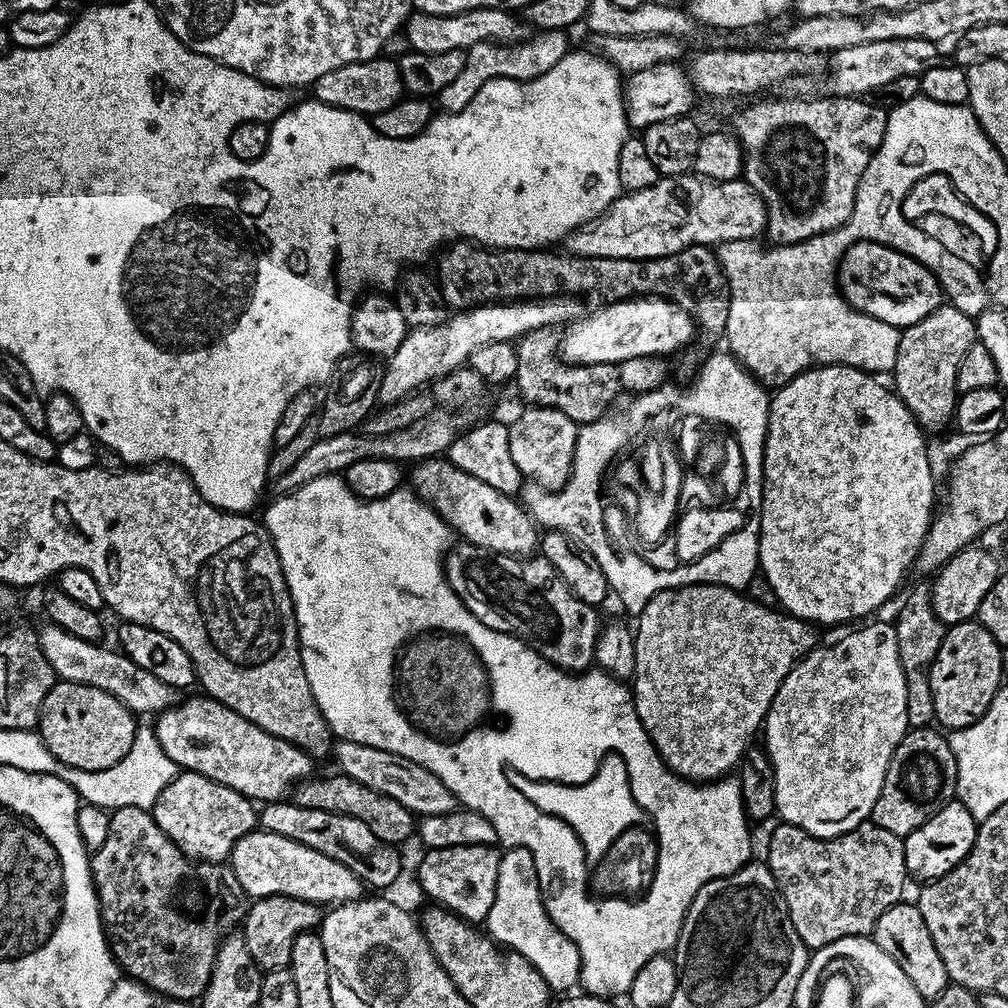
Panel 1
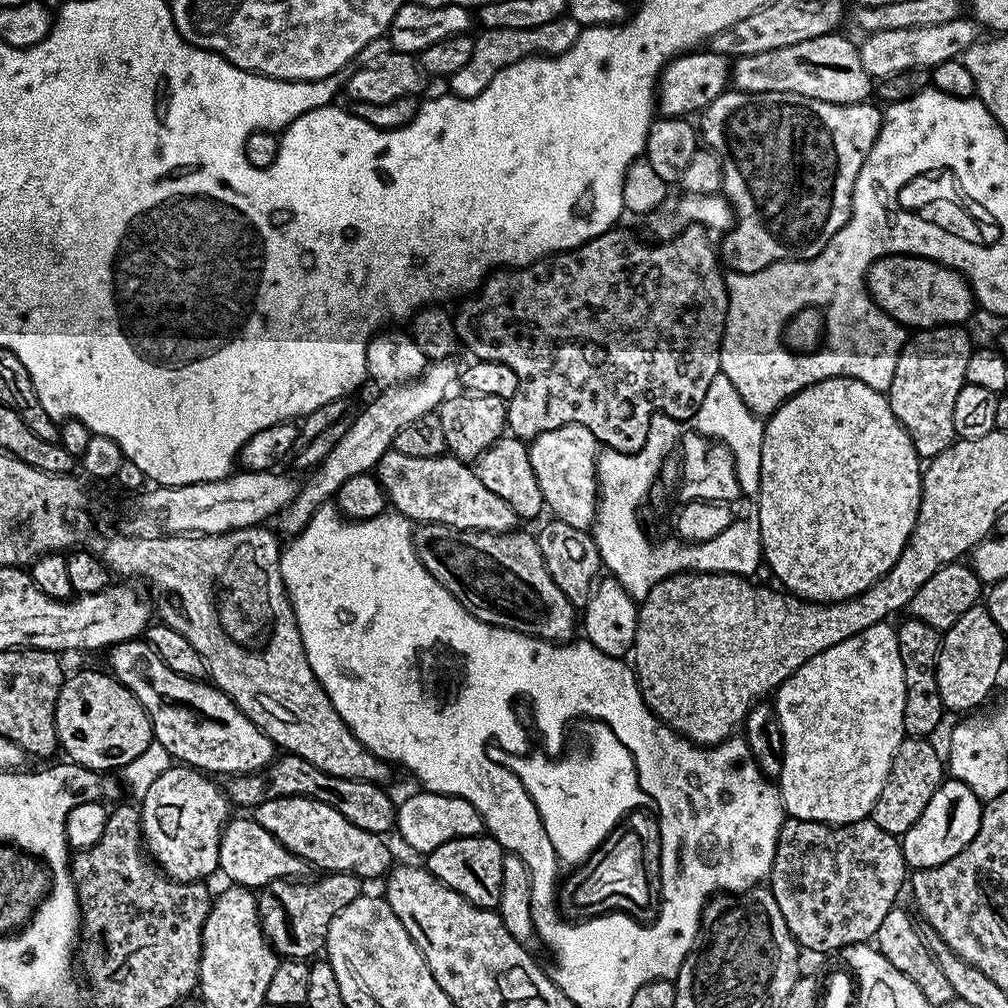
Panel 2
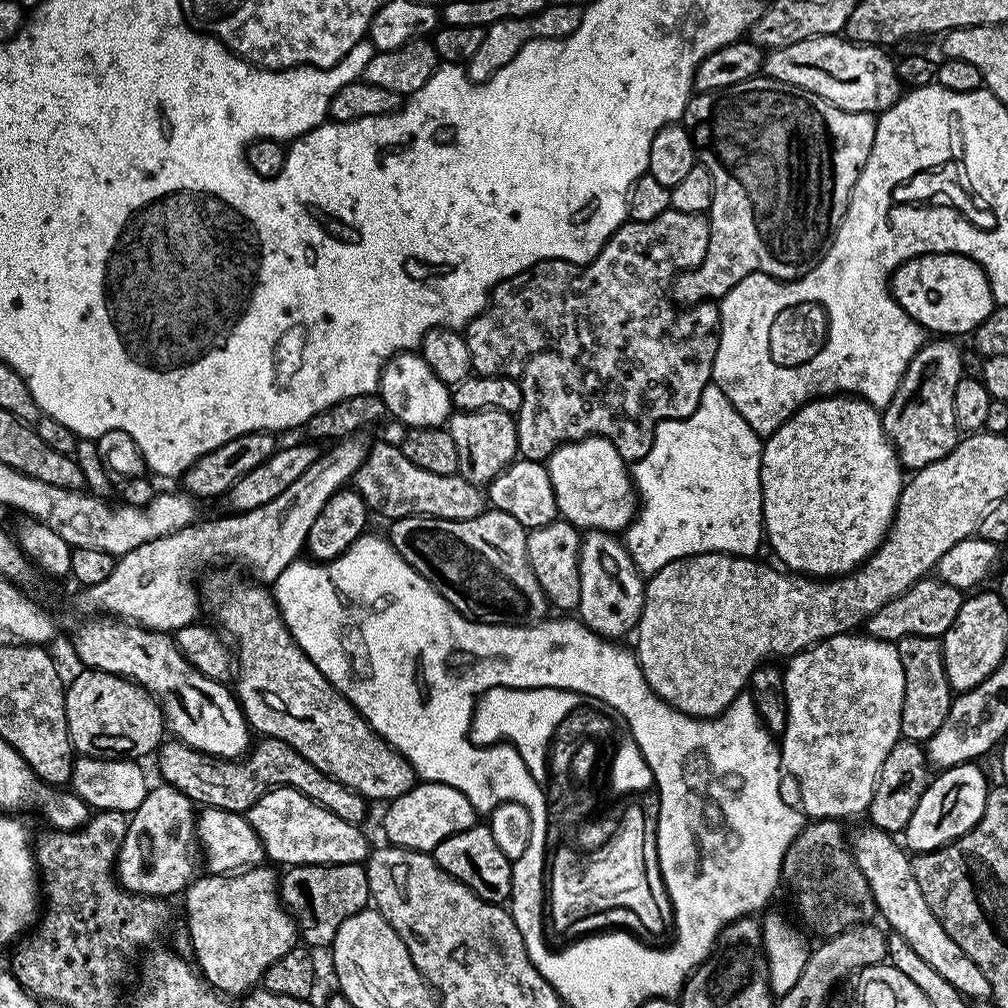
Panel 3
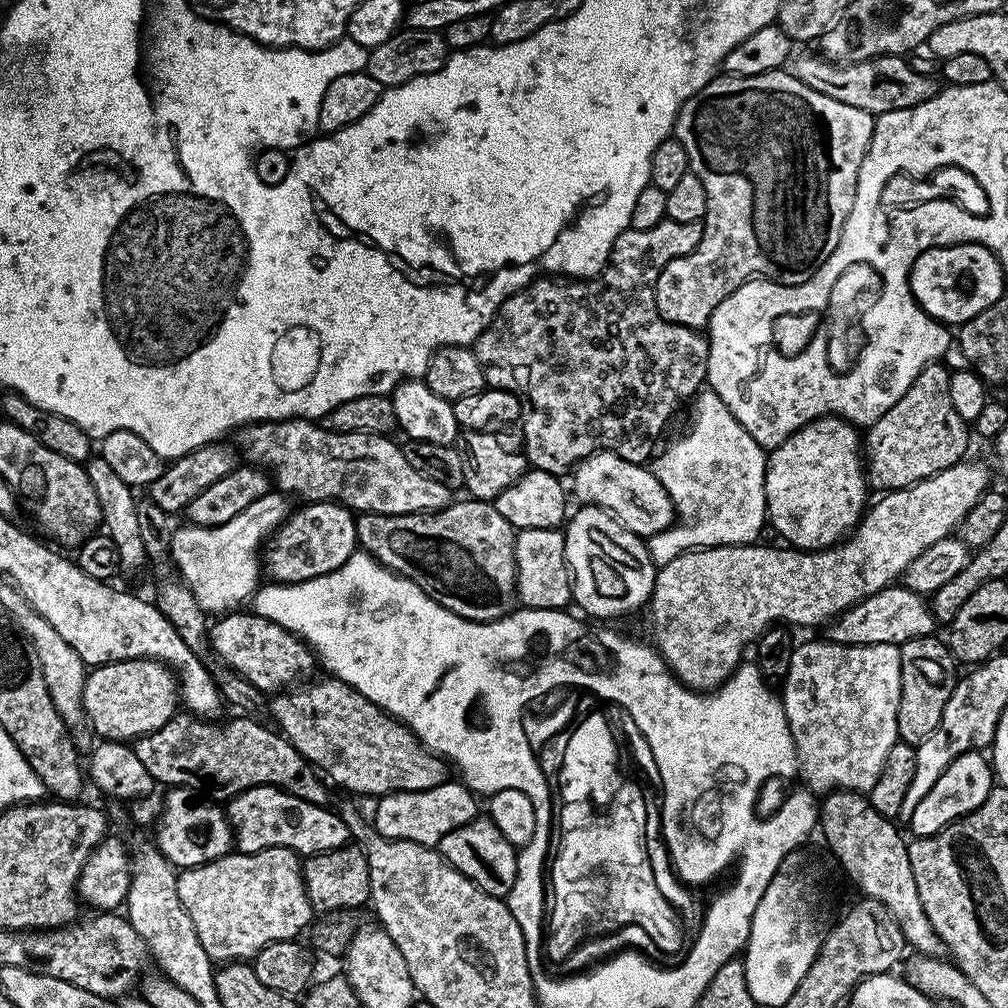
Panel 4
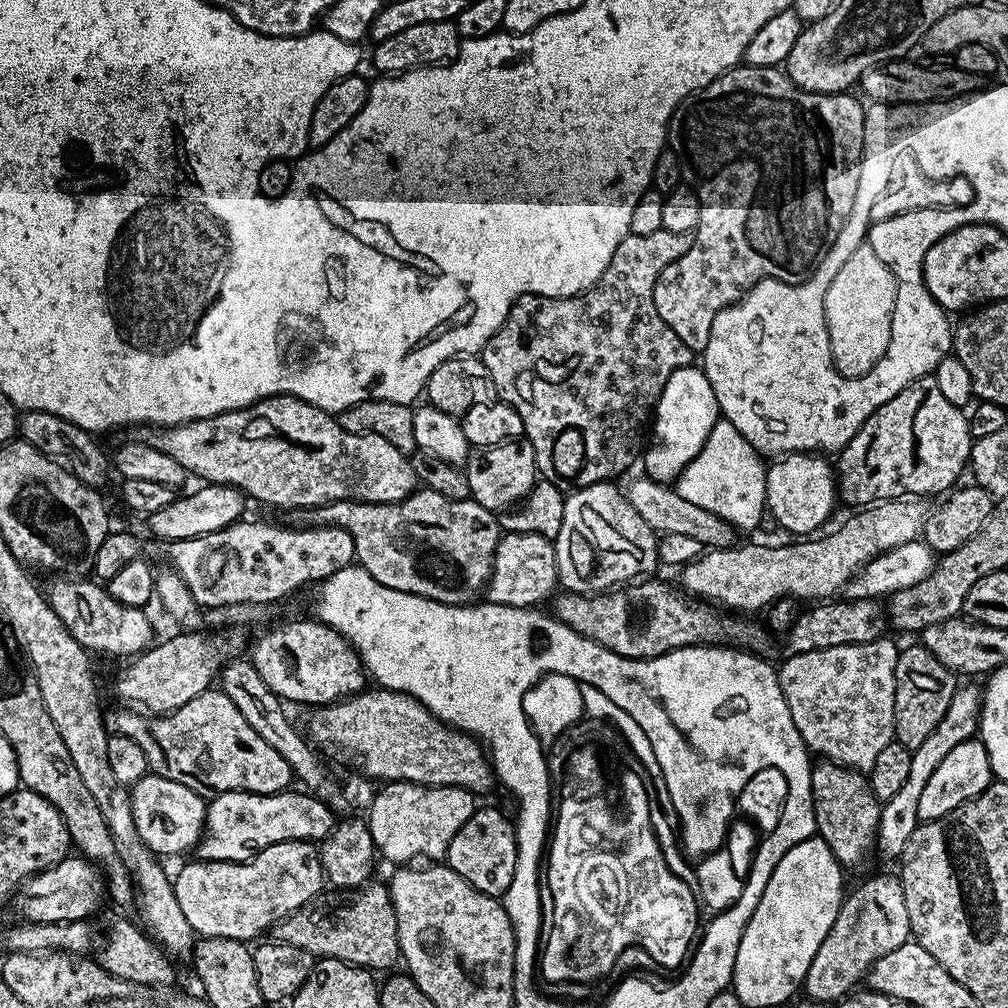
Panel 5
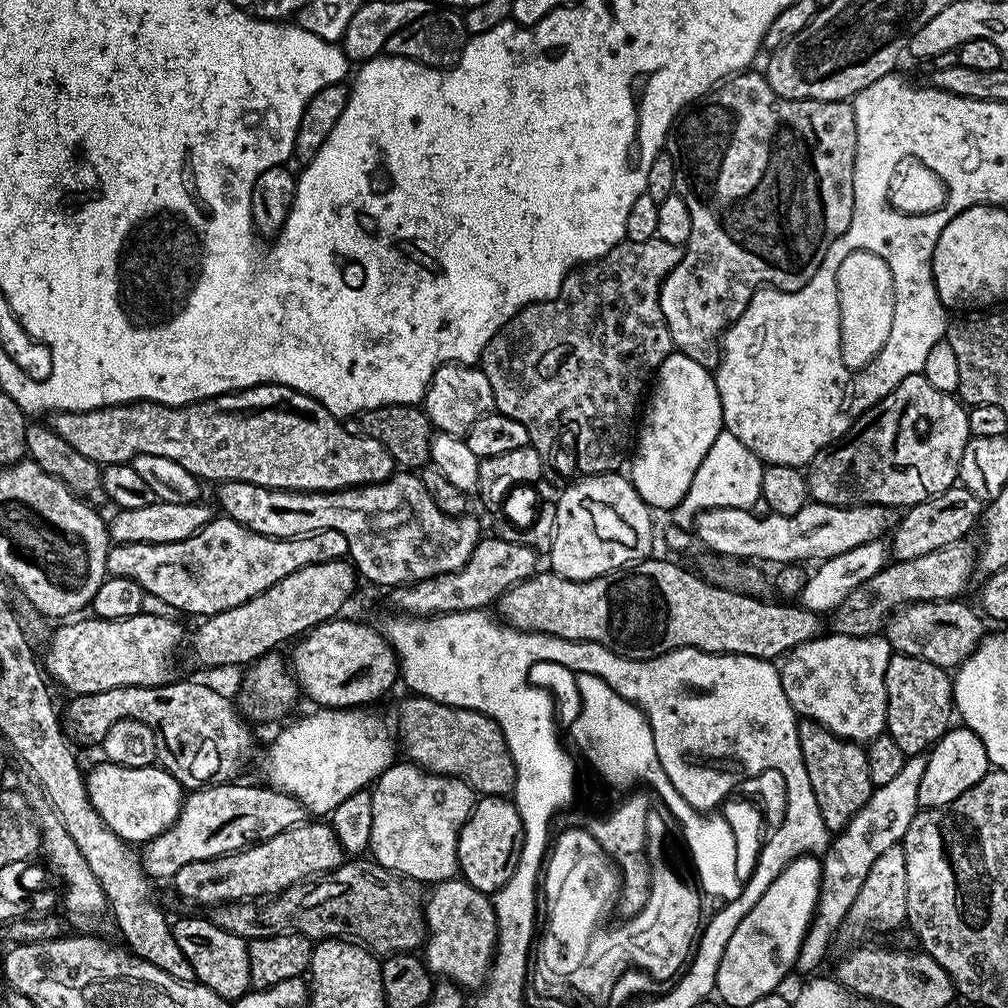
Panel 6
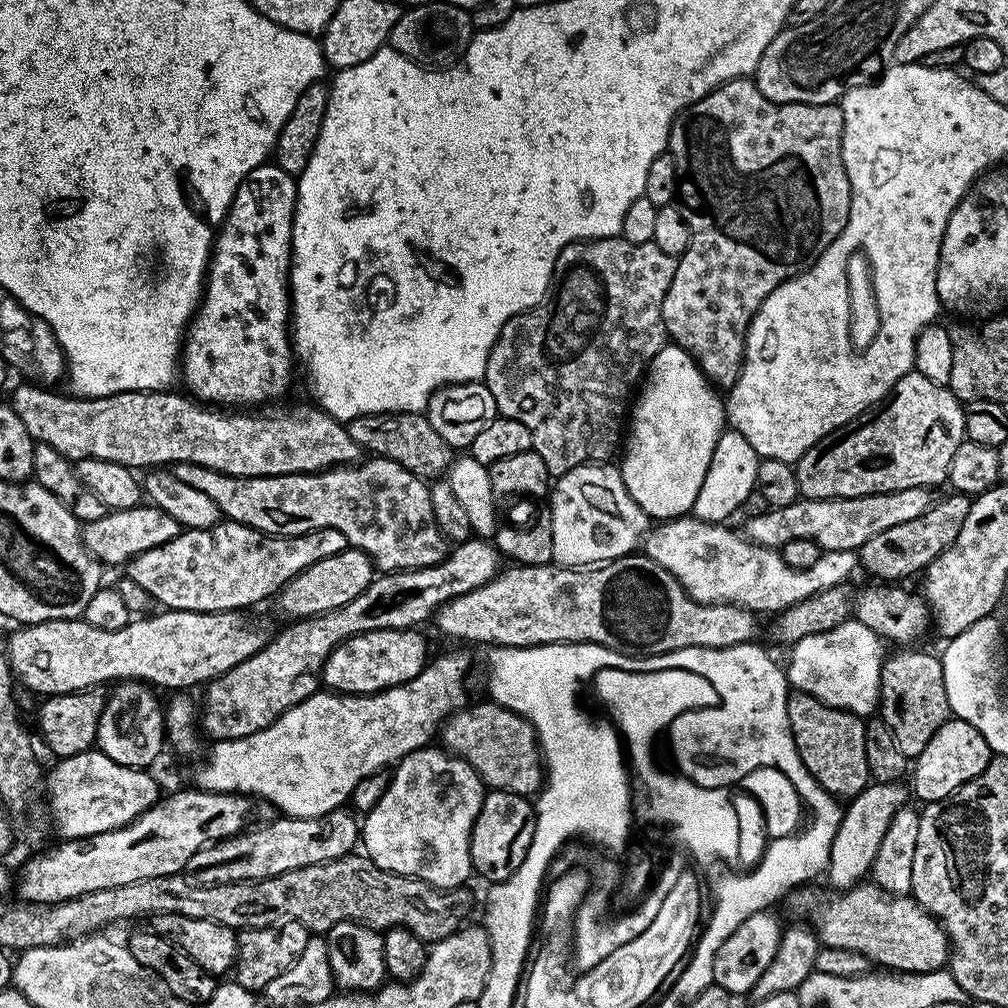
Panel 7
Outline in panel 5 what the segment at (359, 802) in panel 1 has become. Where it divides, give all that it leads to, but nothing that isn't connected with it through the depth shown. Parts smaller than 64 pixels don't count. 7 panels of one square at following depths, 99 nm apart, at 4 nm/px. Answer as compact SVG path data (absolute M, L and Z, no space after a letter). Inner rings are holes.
M221 690L198 694L186 706L167 714L145 714L132 706L119 707L104 716L107 731L138 742L150 757L151 771L157 776L182 782L182 786L201 794L257 792L265 796L293 787L290 762L255 732Z

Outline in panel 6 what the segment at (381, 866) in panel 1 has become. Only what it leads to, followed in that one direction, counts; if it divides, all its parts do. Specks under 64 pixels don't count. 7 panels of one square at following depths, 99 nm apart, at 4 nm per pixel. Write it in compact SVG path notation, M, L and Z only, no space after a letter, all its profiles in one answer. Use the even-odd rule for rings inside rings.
M240 783L210 784L206 788L198 788L185 795L184 805L180 808L176 823L169 826L161 836L143 845L144 871L149 877L175 877L176 872L182 870L182 866L190 866L190 862L229 856L231 852L240 852L251 844L261 844L274 838L274 834L282 834L282 830L290 830L296 824L305 823L306 809L300 805L298 798L294 798L289 792L280 792L271 786L255 788L252 784Z

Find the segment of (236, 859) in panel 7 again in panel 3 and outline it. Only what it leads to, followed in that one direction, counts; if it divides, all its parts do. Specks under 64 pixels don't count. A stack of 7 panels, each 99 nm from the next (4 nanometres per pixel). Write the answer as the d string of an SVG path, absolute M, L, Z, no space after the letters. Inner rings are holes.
M268 866L222 876L203 875L197 875L182 896L188 911L188 936L196 955L194 964L217 992L228 998L240 998L263 981L265 970L282 954L297 947L296 921L282 906L277 873L272 873Z

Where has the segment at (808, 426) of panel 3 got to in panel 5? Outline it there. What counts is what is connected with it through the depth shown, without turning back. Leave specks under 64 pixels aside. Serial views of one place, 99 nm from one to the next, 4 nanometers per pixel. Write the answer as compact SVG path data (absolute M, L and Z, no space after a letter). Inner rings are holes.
M793 452L781 456L775 461L776 464L767 469L768 481L766 490L768 499L766 501L767 511L788 532L804 532L800 534L812 534L819 524L828 520L832 507L838 504L838 493L836 490L836 478L831 463L824 460L820 454L809 454L806 452Z

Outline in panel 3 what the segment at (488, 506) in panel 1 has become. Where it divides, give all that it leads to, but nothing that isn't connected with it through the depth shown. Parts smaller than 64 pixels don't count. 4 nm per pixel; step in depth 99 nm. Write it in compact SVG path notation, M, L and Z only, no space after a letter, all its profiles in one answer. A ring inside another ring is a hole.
M380 442L371 445L374 450L374 456L368 456L372 459L370 464L365 464L368 468L368 478L366 480L354 480L354 486L362 486L361 494L366 494L365 500L370 500L374 506L368 508L369 513L378 516L385 516L385 521L401 520L407 516L433 516L434 518L446 518L447 520L465 520L466 518L478 518L478 514L486 511L486 496L477 485L466 482L460 475L451 476L450 474L433 474L431 470L422 470L422 466L414 466L414 462L410 462L410 458L406 458L406 454L402 454L402 450L395 444L381 444Z

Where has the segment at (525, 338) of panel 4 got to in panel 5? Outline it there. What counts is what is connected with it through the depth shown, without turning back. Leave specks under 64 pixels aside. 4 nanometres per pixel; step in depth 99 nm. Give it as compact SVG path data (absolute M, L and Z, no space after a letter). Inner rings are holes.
M659 228L654 234L629 234L620 243L618 250L614 250L614 258L610 258L610 266L606 270L606 274L602 274L602 278L594 287L588 288L577 296L563 296L562 298L535 296L534 294L518 297L512 303L510 314L506 314L500 329L486 342L482 359L486 370L490 370L490 378L494 378L497 397L514 410L518 410L518 418L522 418L524 436L534 446L534 458L538 462L538 470L543 479L559 482L561 485L572 484L573 489L585 488L591 484L611 481L614 478L612 476L626 471L635 460L637 463L641 459L642 449L645 447L644 431L647 428L649 431L650 421L656 411L656 403L666 386L666 378L670 378L670 374L674 374L674 370L689 367L694 360L690 346L686 346L686 342L682 342L682 338L678 338L678 334L674 334L674 330L670 330L670 326L666 326L666 322L662 322L662 318L658 314L658 306L654 306L654 286L658 282L662 270L666 270L666 266L670 266L670 262L682 258L682 254L686 254L686 250L690 250L692 238L693 233L674 234L665 228Z

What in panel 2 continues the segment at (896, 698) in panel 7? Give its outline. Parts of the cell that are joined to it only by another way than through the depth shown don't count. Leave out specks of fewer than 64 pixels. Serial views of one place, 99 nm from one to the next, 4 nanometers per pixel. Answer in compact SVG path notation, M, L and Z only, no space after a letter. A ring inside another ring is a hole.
M905 619L904 625L896 628L898 646L902 654L902 670L906 678L906 710L904 711L904 730L912 738L928 738L932 731L943 722L946 709L942 694L938 694L936 659L940 653L941 633L926 626L926 622Z

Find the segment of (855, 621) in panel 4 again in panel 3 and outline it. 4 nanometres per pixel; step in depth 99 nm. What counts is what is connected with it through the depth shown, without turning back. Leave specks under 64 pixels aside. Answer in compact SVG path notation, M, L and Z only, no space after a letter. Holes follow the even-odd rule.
M922 578L910 586L898 598L886 602L882 610L878 610L866 621L867 635L876 640L898 642L907 636L935 636L942 638L950 626L954 626L954 618L958 618L958 610L962 610L962 602L966 599L961 589L950 586L939 578Z

